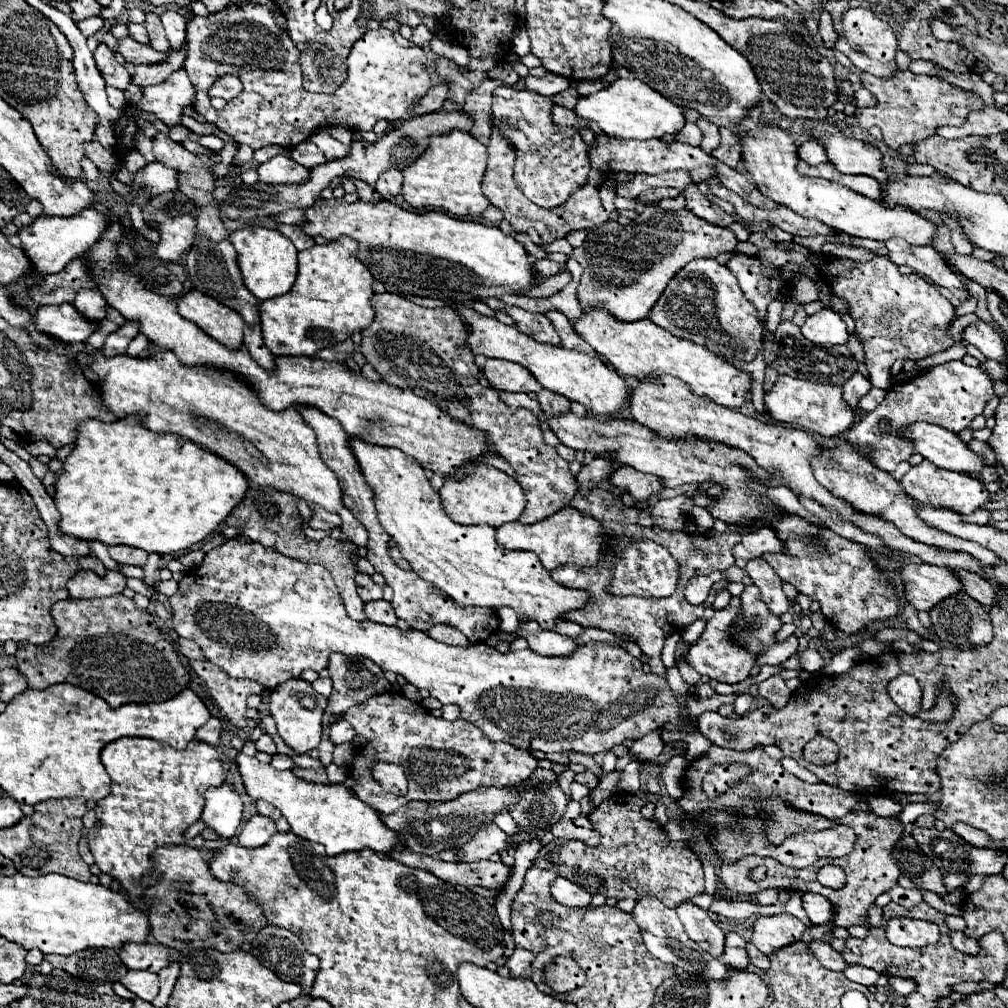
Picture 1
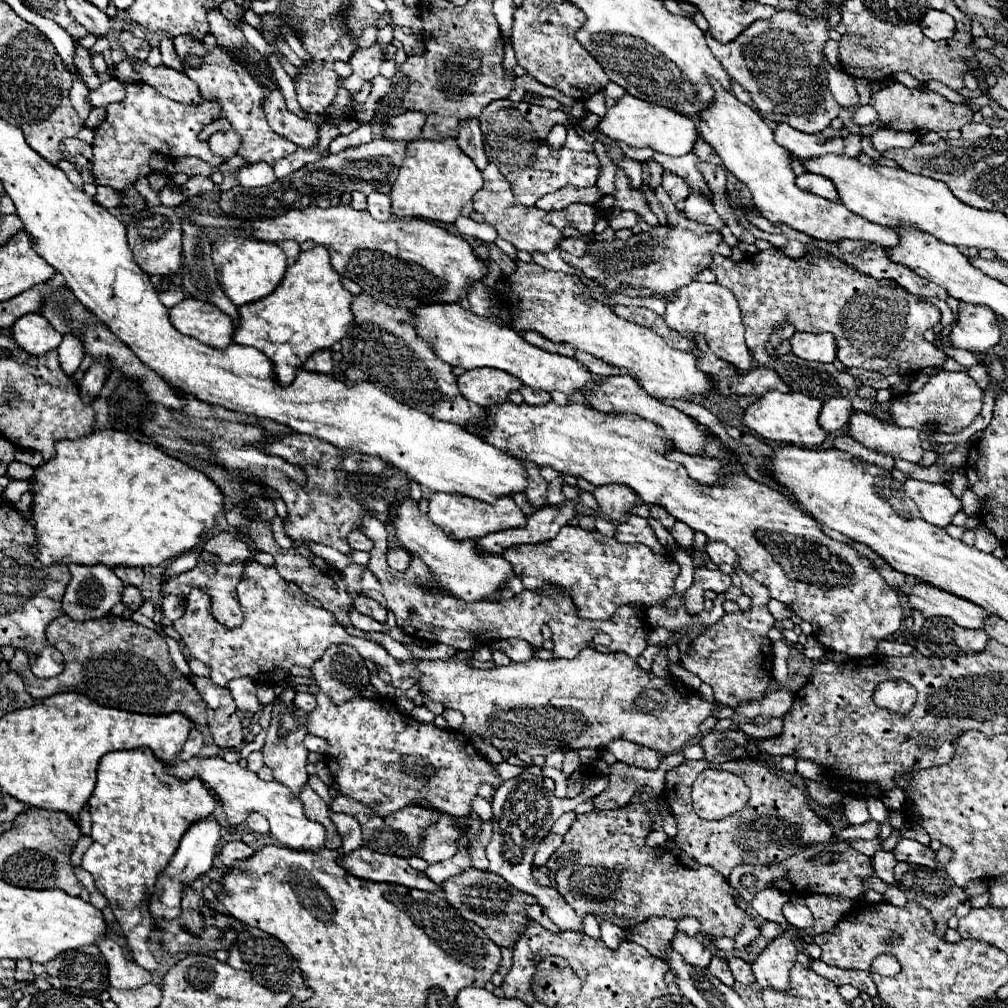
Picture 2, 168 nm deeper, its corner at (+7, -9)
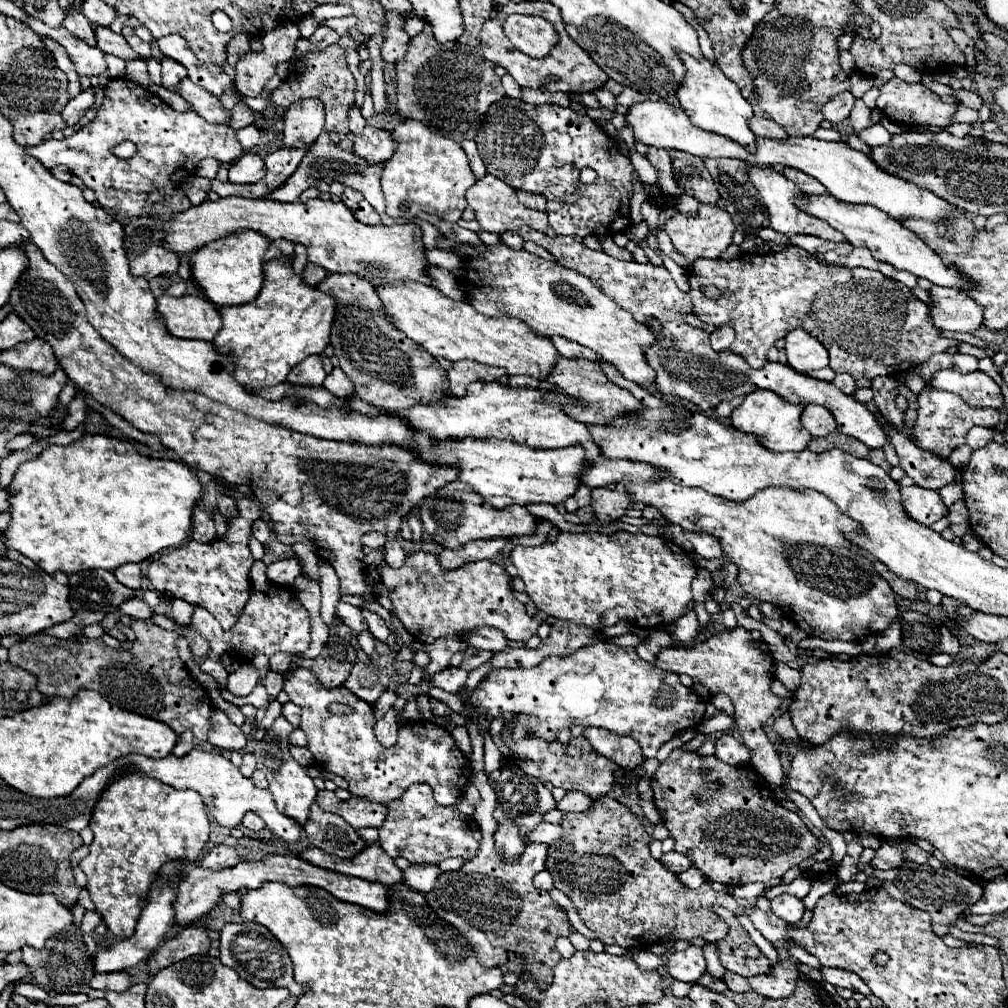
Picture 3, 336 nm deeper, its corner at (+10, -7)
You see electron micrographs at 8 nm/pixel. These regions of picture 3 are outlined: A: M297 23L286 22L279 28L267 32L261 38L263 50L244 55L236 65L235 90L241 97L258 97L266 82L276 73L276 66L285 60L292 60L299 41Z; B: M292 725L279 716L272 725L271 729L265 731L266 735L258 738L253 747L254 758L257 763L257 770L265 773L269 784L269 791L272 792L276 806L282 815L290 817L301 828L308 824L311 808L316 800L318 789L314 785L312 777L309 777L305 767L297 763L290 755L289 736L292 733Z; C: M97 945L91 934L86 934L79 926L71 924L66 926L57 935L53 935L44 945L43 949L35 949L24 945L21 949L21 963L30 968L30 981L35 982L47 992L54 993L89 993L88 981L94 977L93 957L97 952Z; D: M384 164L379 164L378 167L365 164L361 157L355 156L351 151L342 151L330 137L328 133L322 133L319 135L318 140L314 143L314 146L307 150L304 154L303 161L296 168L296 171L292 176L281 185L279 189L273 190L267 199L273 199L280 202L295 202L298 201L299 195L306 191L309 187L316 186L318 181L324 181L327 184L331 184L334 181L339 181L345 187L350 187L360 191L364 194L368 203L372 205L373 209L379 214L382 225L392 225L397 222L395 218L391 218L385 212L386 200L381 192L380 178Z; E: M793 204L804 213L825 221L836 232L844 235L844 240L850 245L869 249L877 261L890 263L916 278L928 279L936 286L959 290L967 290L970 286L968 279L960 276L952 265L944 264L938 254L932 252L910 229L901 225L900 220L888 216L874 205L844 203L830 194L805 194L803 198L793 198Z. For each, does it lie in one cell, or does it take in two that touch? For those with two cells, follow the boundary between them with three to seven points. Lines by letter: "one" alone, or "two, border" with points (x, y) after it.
A: one
B: one
C: one
D: one
E: one

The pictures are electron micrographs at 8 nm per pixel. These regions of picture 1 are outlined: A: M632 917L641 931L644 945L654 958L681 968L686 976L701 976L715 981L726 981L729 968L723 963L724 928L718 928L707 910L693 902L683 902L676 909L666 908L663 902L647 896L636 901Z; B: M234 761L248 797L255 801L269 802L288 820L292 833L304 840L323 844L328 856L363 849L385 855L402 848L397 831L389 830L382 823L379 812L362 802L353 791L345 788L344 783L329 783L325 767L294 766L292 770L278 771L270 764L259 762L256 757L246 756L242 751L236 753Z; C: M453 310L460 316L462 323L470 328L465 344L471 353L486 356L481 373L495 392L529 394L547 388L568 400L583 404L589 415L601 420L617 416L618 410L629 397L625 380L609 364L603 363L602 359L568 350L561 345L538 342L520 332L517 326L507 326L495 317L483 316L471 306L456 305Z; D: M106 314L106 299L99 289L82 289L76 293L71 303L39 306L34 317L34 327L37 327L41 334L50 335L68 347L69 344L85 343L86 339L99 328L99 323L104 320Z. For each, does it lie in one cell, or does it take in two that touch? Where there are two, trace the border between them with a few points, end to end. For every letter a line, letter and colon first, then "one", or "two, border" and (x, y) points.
A: two, border (675, 909), (674, 911), (685, 933), (700, 947), (721, 960)
B: two, border (291, 771), (305, 781), (317, 784), (328, 783)
C: two, border (487, 358), (496, 357), (518, 363), (543, 387)
D: two, border (71, 303), (86, 318), (98, 323)

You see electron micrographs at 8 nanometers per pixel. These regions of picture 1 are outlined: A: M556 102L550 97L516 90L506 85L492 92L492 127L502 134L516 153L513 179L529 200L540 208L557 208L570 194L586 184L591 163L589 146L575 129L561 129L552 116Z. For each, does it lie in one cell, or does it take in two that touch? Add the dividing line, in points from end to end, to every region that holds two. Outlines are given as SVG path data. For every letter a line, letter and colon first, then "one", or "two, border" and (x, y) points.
A: one

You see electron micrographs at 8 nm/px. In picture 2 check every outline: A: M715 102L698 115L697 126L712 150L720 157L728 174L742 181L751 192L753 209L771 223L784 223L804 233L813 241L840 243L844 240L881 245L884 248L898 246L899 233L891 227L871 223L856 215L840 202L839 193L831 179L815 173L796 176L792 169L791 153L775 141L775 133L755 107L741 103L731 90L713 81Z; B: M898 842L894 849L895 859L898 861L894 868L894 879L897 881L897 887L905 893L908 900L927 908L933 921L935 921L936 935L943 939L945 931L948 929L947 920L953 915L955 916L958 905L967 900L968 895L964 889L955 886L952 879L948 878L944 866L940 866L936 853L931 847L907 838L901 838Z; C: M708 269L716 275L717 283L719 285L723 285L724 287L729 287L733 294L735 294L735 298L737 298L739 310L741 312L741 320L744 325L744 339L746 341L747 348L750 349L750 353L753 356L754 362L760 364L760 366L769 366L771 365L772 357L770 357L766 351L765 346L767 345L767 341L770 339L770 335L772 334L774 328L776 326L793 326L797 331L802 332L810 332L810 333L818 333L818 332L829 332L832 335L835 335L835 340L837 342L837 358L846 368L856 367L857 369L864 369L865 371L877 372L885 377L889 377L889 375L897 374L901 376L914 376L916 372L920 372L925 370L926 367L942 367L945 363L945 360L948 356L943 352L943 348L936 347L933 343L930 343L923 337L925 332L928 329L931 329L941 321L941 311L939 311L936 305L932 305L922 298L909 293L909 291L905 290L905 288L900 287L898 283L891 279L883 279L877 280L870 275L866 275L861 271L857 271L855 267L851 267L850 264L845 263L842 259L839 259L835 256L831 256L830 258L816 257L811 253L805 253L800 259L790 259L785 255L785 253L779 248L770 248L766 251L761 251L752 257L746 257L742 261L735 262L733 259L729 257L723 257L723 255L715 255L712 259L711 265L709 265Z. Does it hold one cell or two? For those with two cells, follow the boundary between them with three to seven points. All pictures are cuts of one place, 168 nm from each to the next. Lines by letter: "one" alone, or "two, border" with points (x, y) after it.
A: two, border (796, 176), (795, 183), (799, 187), (839, 202)
B: two, border (898, 862), (904, 860), (929, 867), (939, 866)
C: one

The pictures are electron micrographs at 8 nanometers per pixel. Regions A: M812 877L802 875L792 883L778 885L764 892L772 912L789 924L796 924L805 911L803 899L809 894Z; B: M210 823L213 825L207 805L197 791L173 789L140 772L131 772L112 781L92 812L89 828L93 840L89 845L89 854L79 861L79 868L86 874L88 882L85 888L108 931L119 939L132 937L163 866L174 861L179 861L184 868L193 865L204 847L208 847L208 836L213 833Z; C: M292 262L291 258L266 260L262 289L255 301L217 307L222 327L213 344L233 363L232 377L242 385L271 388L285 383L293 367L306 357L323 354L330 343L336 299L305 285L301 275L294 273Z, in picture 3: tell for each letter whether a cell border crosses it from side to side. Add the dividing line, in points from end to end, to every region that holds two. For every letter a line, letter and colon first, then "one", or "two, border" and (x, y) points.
A: two, border (802, 899), (789, 893), (782, 893), (770, 900)
B: one
C: one

